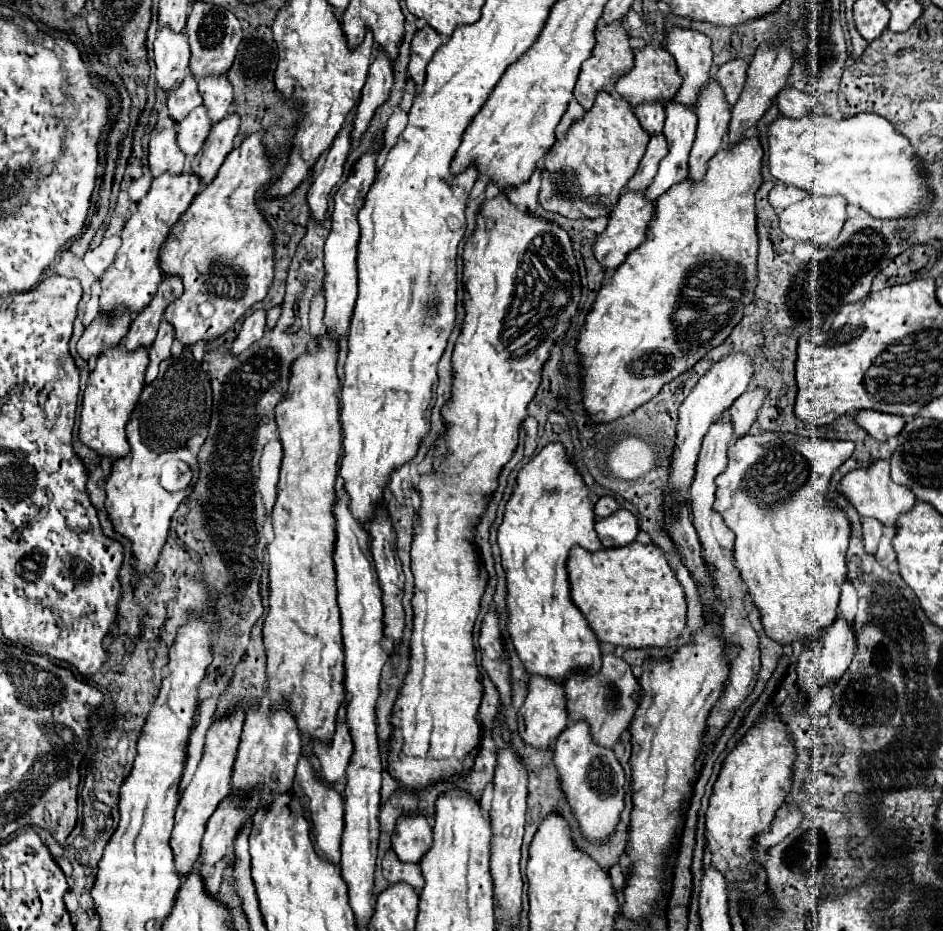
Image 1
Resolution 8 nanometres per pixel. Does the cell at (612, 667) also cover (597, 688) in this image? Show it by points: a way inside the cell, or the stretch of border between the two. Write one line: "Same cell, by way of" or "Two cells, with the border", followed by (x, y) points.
Same cell, by way of (606, 678)

